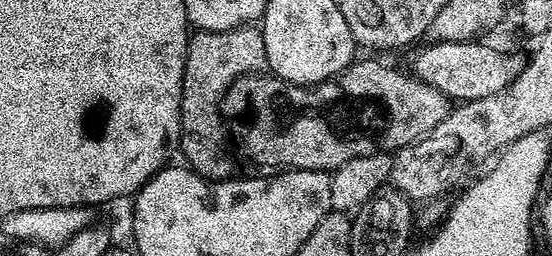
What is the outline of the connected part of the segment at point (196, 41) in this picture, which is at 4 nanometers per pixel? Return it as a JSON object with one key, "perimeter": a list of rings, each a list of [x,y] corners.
{"perimeter":[[[246,26],[243,28],[236,28],[235,30],[223,30],[222,32],[203,32],[200,30],[194,31],[189,37],[189,45],[187,46],[187,58],[185,59],[185,69],[183,70],[183,90],[181,91],[181,139],[179,141],[179,152],[185,155],[184,163],[193,171],[197,172],[206,180],[227,180],[234,175],[233,160],[225,153],[225,140],[227,144],[227,136],[224,131],[220,132],[223,128],[223,117],[221,114],[221,99],[225,96],[225,92],[232,86],[233,81],[238,76],[247,76],[250,74],[257,74],[262,71],[267,65],[267,50],[263,46],[263,34],[260,27]]]}

